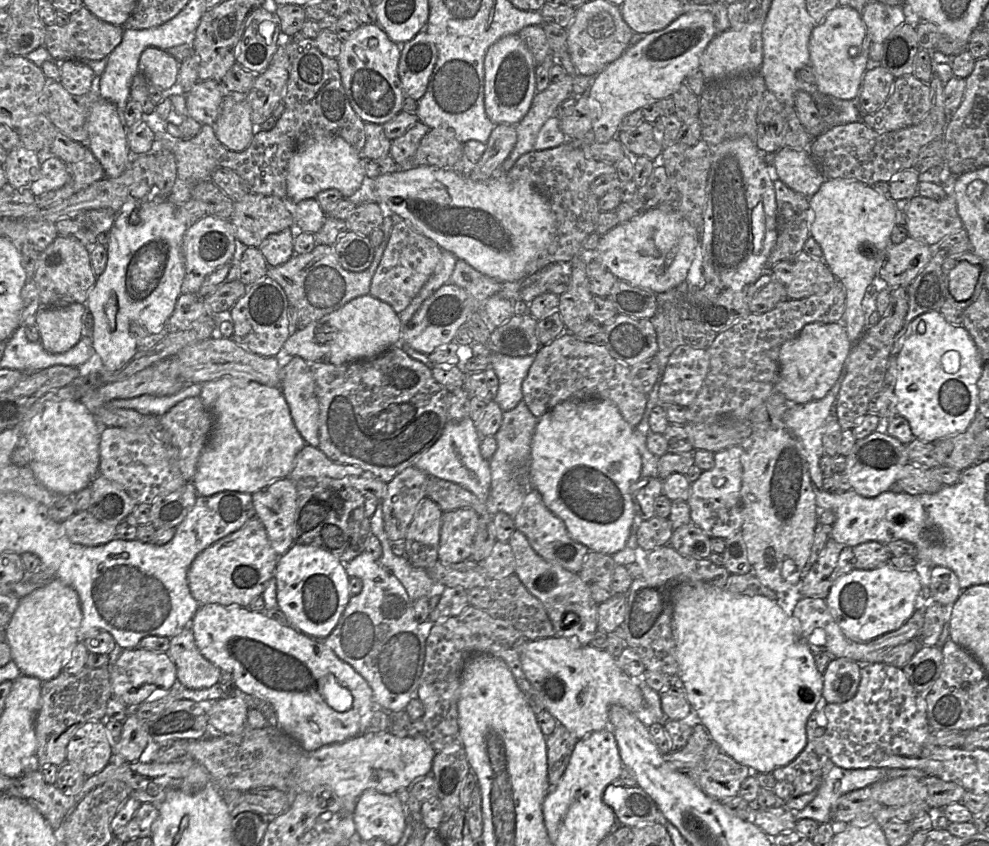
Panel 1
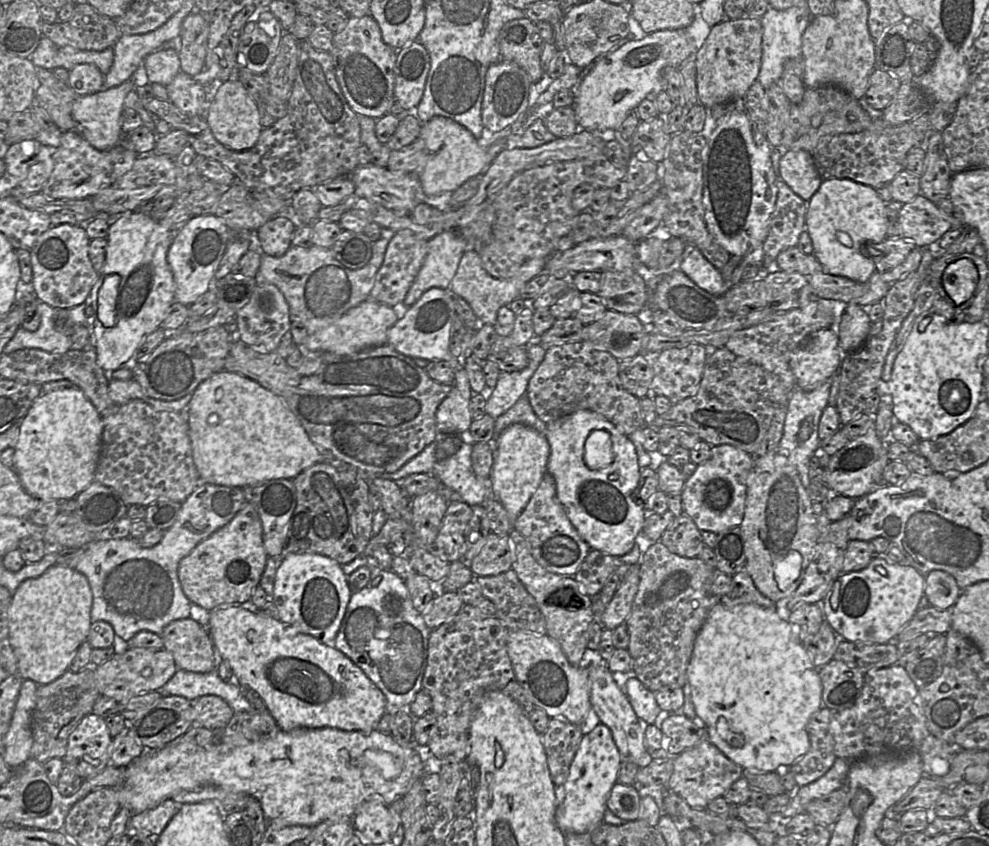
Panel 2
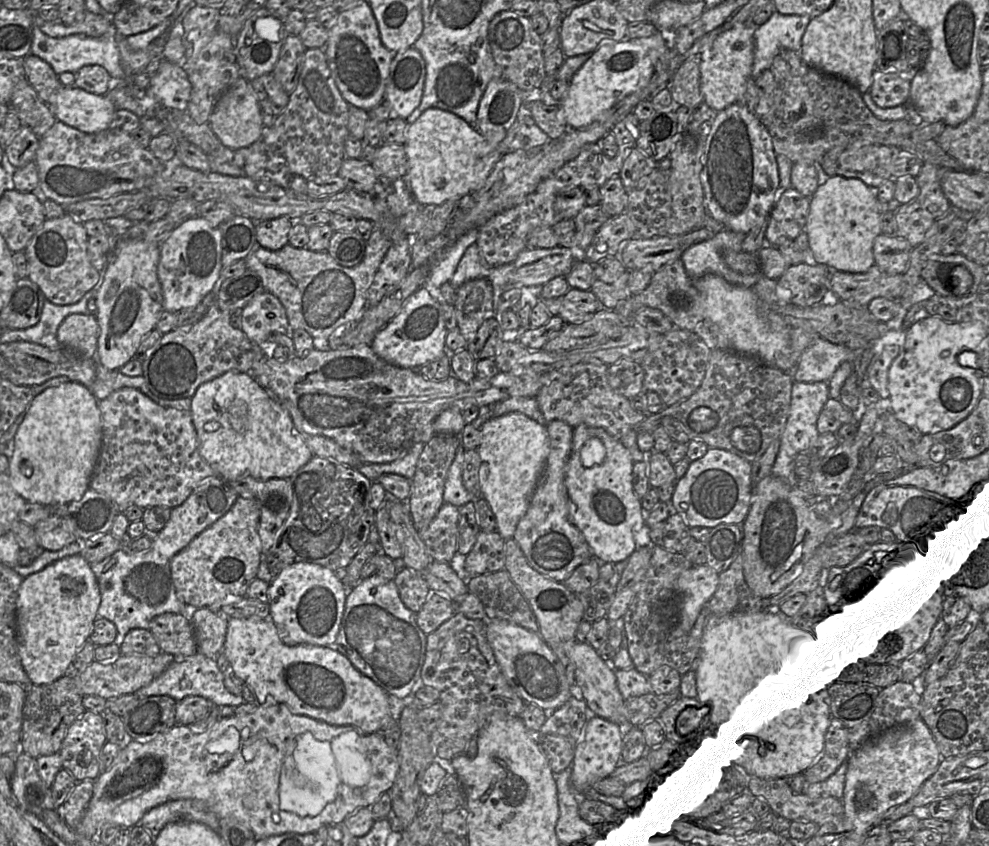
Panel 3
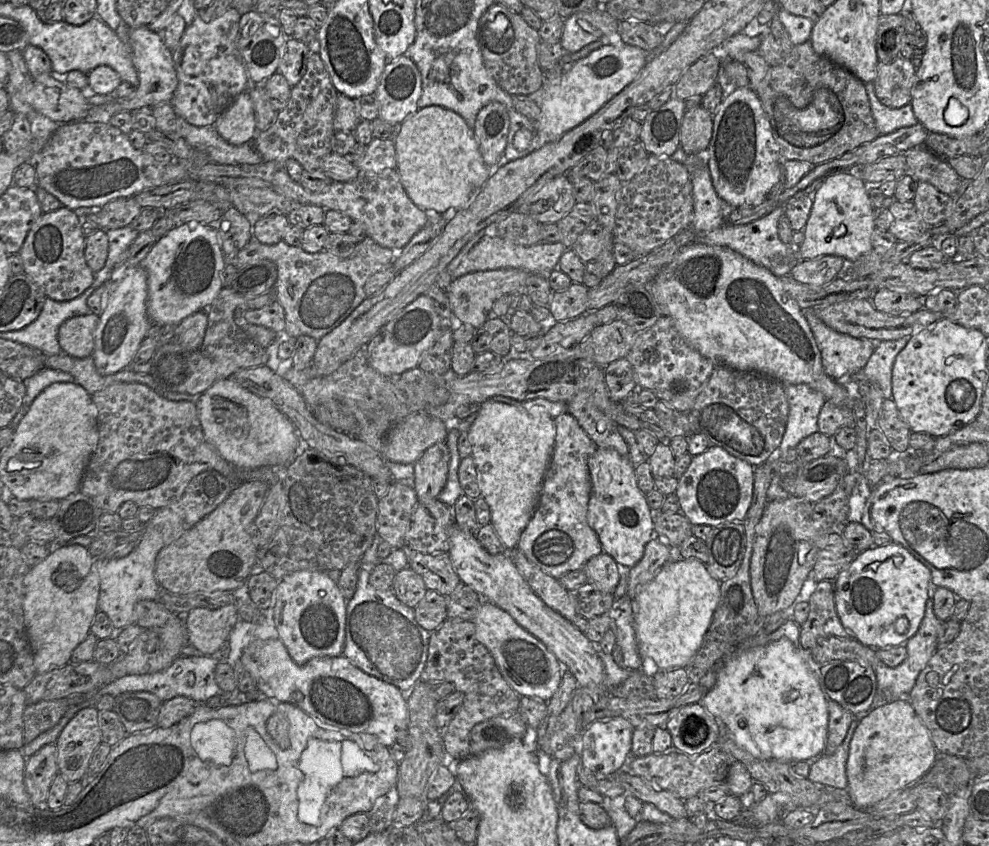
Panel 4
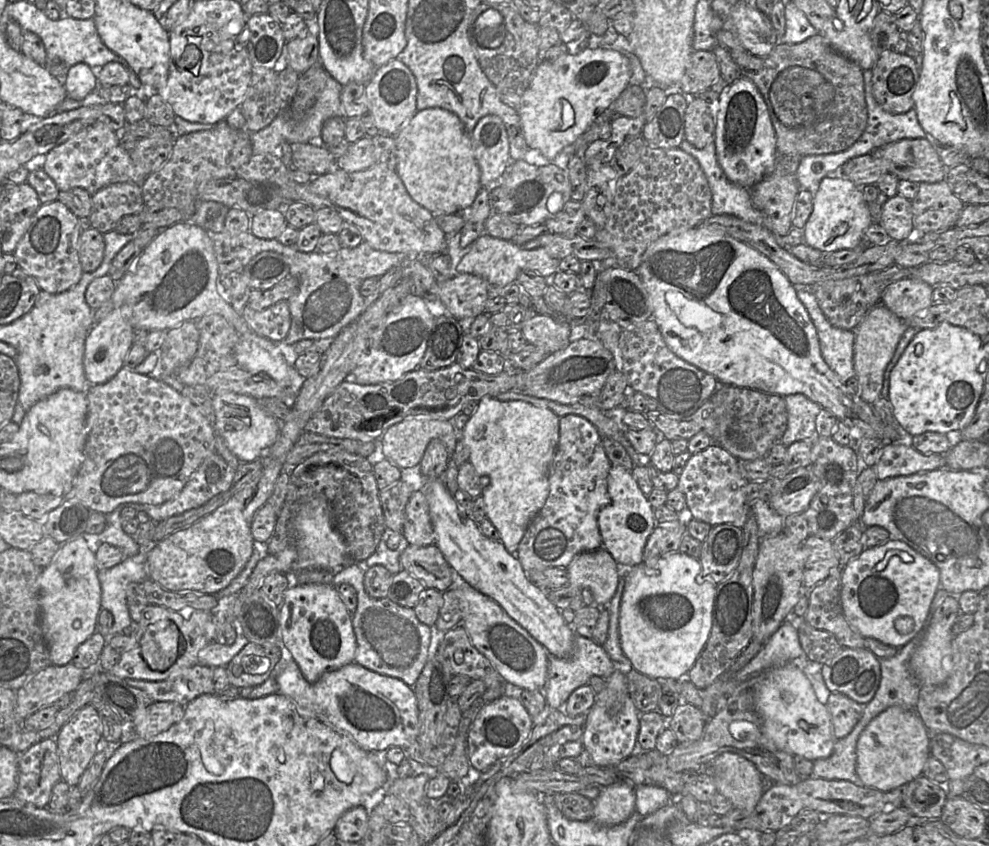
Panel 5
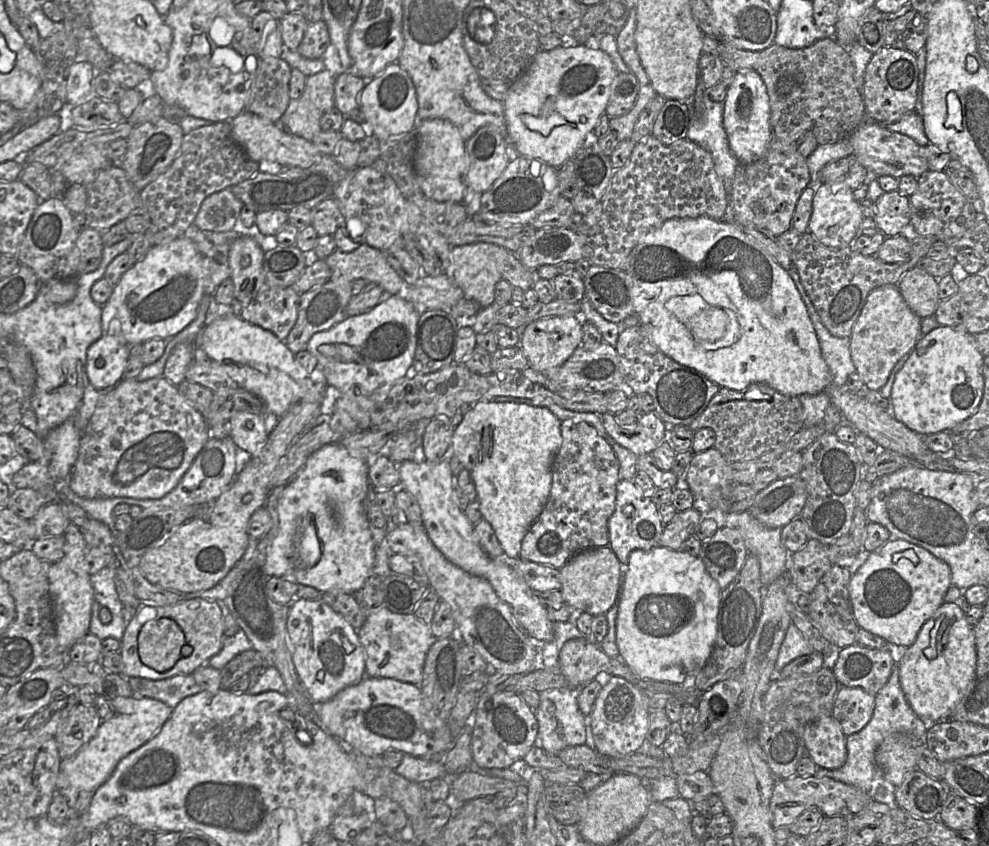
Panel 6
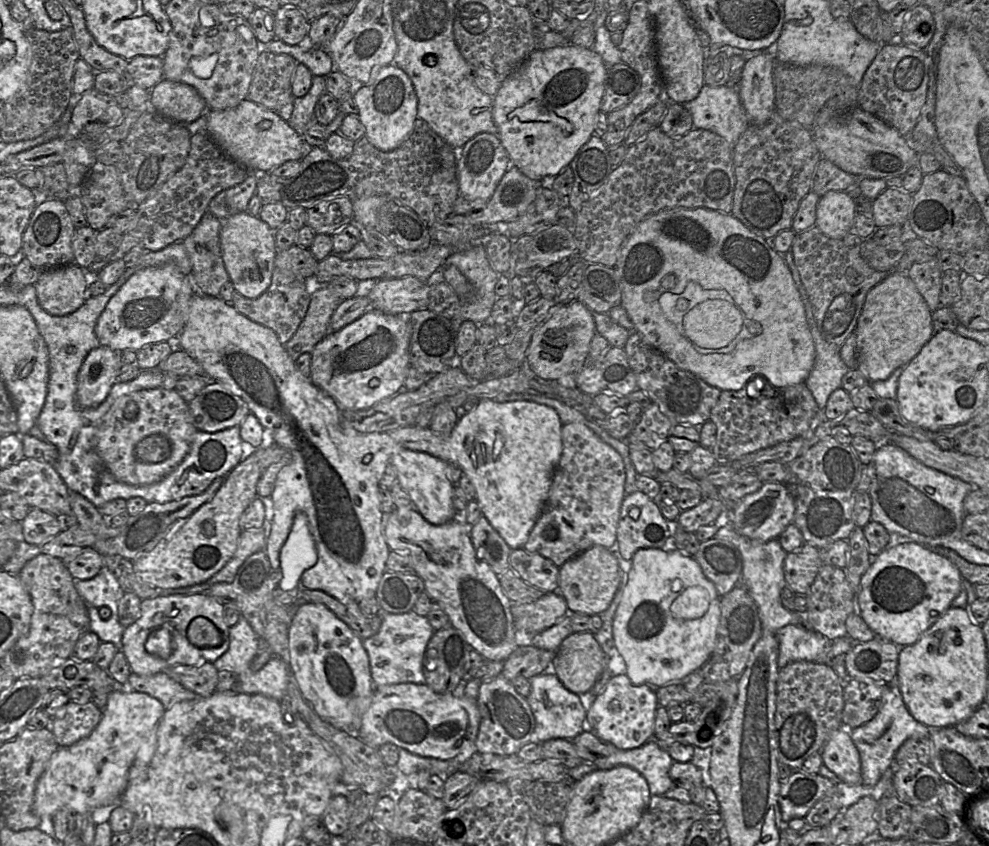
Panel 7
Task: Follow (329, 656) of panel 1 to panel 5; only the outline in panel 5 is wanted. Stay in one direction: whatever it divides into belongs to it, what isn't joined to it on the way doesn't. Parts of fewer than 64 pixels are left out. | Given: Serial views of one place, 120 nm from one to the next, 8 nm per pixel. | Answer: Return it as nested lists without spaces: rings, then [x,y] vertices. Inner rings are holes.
[[[282,647],[282,657],[276,664],[273,675],[277,681],[279,692],[290,698],[298,706],[298,710],[326,725],[332,725],[351,736],[361,749],[368,753],[382,755],[391,747],[409,747],[417,739],[419,733],[419,713],[414,688],[402,680],[370,671],[356,662],[325,672],[315,683],[308,682],[300,671],[289,651]]]

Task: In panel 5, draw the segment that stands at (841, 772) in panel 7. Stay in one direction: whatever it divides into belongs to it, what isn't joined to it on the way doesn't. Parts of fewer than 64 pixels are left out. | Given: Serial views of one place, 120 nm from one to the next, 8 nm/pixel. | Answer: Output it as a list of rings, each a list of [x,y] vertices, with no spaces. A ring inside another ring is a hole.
[[[788,662],[763,673],[755,686],[754,706],[768,737],[780,750],[811,761],[831,756],[837,738],[830,712],[827,705],[819,701],[807,676],[794,663]]]

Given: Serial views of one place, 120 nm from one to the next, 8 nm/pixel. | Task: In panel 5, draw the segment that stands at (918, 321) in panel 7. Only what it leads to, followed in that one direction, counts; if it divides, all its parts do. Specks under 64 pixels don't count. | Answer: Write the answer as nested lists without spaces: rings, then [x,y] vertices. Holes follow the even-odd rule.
[[[882,303],[874,306],[853,330],[855,332],[853,362],[855,376],[860,383],[860,397],[873,404],[880,396],[886,366],[891,361],[896,347],[908,324]]]

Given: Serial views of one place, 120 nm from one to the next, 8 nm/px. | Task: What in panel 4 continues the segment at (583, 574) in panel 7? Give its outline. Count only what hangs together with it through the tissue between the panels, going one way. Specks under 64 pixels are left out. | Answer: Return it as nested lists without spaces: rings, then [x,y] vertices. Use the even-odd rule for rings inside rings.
[[[605,552],[589,559],[584,565],[583,571],[588,578],[588,582],[608,593],[613,593],[619,582],[617,563]]]

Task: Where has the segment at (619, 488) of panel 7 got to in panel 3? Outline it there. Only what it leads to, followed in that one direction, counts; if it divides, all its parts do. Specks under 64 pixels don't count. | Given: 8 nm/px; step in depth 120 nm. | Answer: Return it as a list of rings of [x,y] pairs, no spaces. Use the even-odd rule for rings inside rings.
[[[552,420],[546,429],[550,452],[527,512],[517,524],[513,538],[532,568],[555,581],[565,582],[577,567],[595,557],[584,535],[571,523],[565,468],[571,453],[573,428],[563,421]]]

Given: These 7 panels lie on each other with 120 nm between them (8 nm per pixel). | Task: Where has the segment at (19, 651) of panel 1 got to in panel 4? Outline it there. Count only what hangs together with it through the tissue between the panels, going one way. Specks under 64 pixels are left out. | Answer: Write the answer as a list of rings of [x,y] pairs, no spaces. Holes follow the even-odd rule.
[[[78,544],[61,546],[29,570],[24,578],[23,612],[37,674],[61,668],[70,662],[74,649],[90,633],[91,624],[98,611],[99,590],[96,559],[90,555],[88,548]]]

